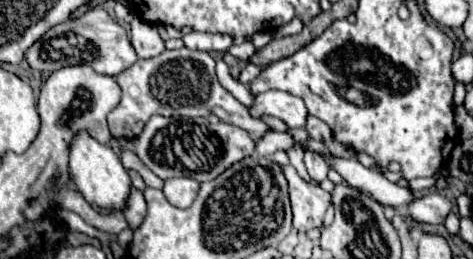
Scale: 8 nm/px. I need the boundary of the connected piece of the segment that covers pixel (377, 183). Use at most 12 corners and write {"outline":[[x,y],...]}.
{"outline":[[324,156],[352,188],[382,206],[408,206],[410,188],[386,180],[354,158]]}

